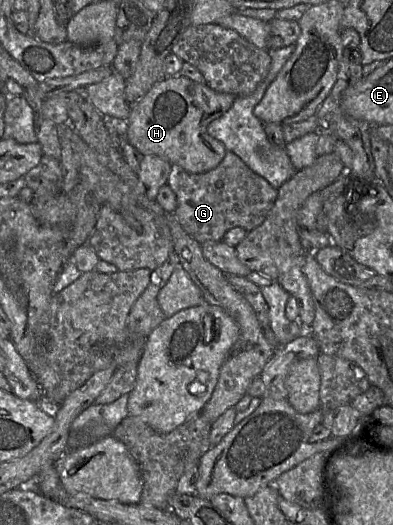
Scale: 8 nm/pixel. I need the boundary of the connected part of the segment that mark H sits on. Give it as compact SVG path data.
M165 77L155 83L138 101L130 104L130 114L121 126L124 140L143 155L154 154L176 164L191 174L201 174L216 168L227 153L224 144L207 133L208 125L223 116L236 96L211 89L184 77Z

